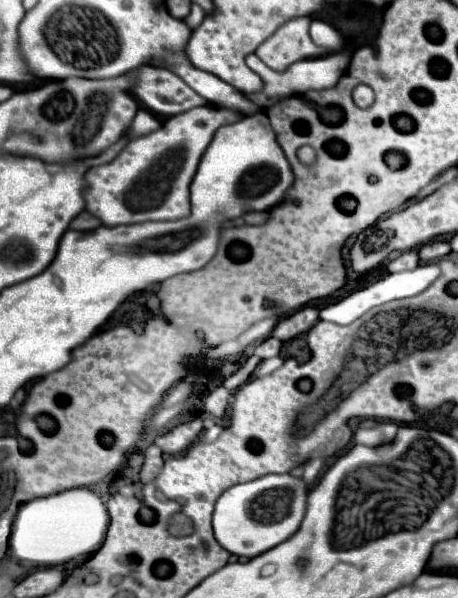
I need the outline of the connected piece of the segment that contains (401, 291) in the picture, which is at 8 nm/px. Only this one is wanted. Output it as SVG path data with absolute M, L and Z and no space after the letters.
M430 263L430 265L418 265L414 271L402 271L398 275L386 275L384 279L360 289L360 291L354 291L352 295L348 295L346 299L334 303L334 305L328 305L320 311L320 319L322 321L330 321L330 323L336 323L336 325L350 325L354 323L356 319L360 319L364 313L368 313L372 307L380 307L388 301L394 301L394 299L406 299L406 297L414 297L414 295L420 295L422 291L426 291L440 275L440 267L436 263Z

